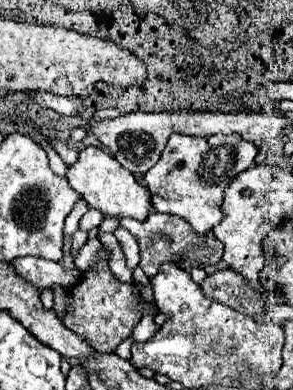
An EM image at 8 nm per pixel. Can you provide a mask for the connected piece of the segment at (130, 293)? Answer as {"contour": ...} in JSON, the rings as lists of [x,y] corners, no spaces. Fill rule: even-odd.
{"contour":[[[101,246],[95,266],[81,272],[81,280],[77,280],[77,284],[69,290],[69,306],[63,316],[63,324],[75,334],[89,340],[97,352],[115,352],[115,348],[131,336],[131,330],[143,318],[143,312],[149,312],[151,316],[157,314],[155,304],[141,302],[135,286],[119,282],[107,262],[109,250]]]}

